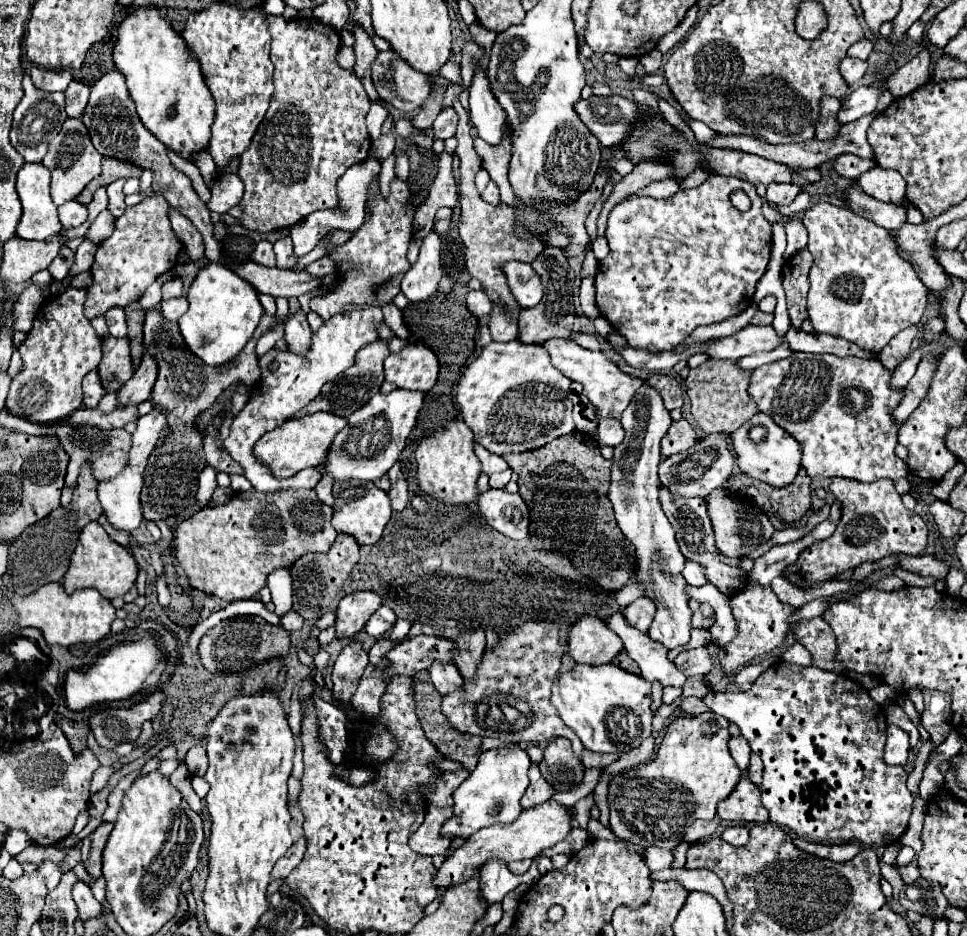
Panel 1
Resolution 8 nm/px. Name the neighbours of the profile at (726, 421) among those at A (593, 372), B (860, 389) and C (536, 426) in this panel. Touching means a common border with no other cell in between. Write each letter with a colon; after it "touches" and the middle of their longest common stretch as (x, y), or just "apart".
A: apart
B: touches (749, 395)
C: apart

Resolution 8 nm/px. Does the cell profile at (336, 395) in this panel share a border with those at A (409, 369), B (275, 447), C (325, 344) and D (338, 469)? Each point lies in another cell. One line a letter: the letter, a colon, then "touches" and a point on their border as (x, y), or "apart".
A: touches (383, 366)
B: touches (321, 411)
C: touches (337, 375)
D: touches (363, 405)

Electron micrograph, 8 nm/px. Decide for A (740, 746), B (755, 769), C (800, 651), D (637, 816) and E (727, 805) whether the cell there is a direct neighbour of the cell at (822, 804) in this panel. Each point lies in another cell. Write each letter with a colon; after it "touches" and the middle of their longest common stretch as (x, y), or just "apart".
A: touches (748, 742)
B: touches (763, 766)
C: touches (795, 663)
D: touches (719, 715)
E: touches (763, 804)

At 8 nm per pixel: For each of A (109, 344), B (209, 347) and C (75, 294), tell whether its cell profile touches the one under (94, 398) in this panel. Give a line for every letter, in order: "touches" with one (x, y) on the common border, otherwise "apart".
A: touches (100, 380)
B: apart
C: touches (81, 386)

